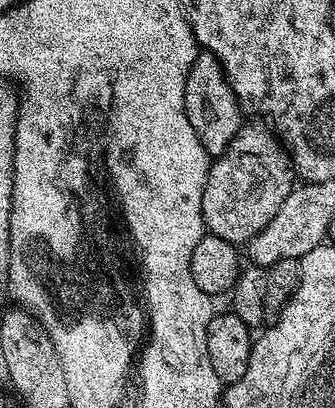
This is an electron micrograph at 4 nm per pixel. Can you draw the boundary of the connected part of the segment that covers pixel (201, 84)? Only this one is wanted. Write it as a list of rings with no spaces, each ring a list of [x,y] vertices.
[[[198,52],[195,63],[187,75],[185,84],[185,110],[191,119],[191,127],[195,127],[195,135],[199,135],[199,143],[209,152],[210,158],[216,159],[227,151],[231,139],[243,124],[243,106],[233,94],[233,88],[225,77],[225,68],[214,53]]]

